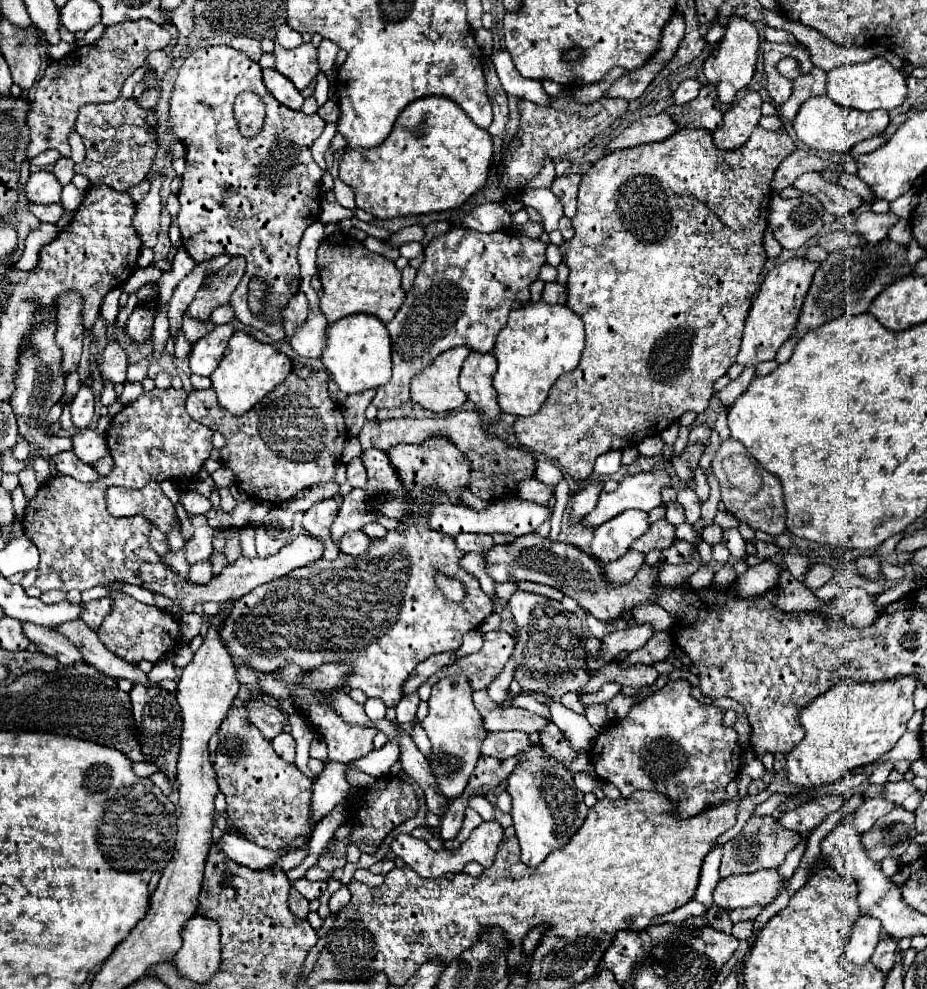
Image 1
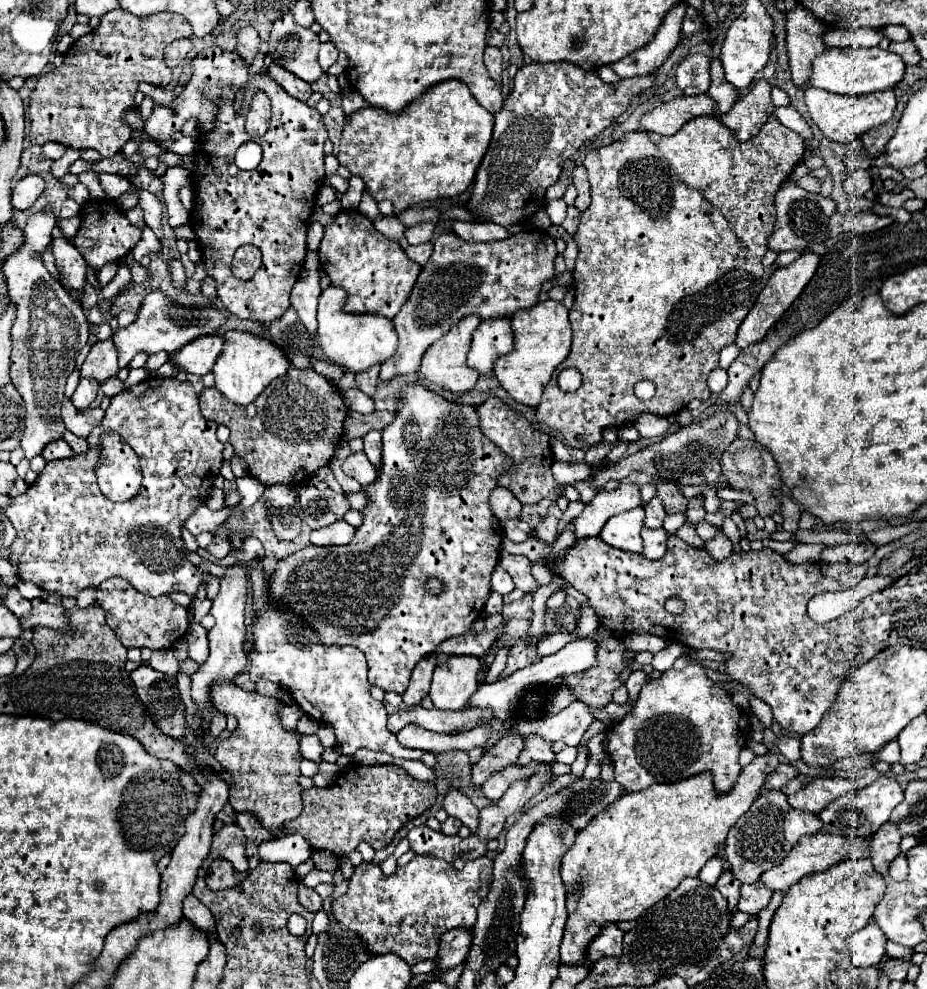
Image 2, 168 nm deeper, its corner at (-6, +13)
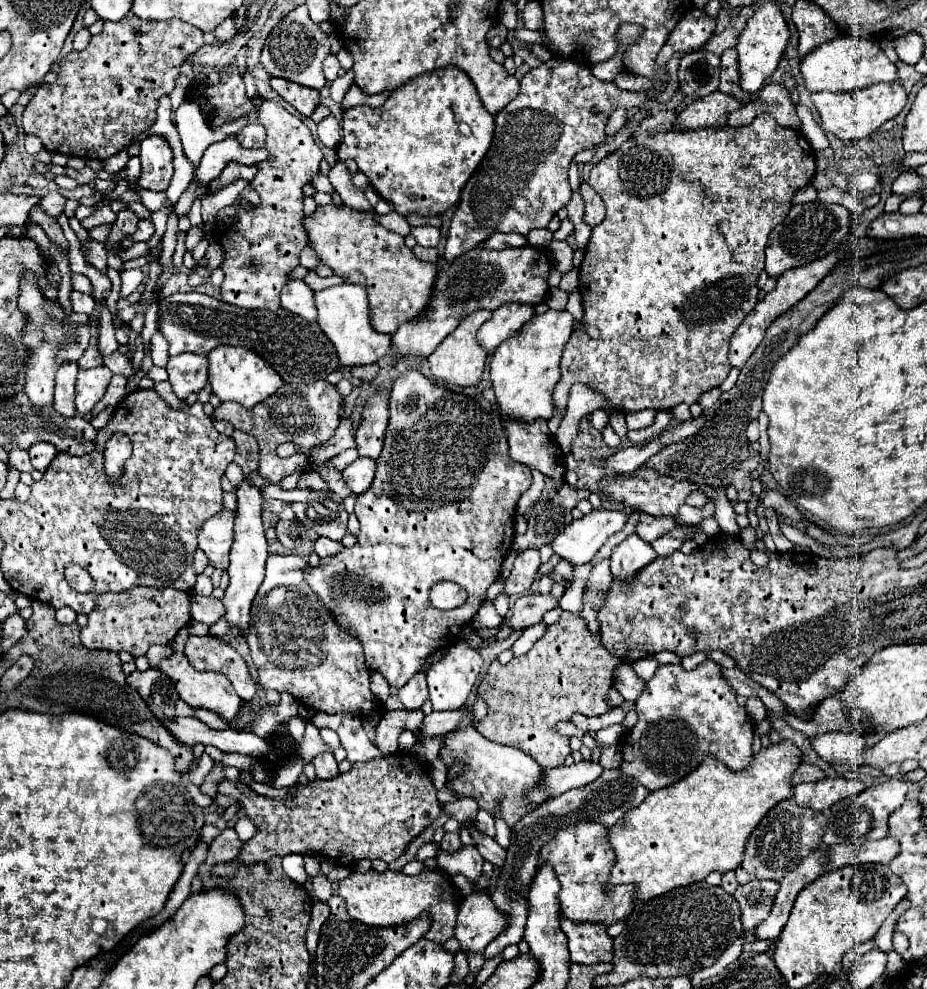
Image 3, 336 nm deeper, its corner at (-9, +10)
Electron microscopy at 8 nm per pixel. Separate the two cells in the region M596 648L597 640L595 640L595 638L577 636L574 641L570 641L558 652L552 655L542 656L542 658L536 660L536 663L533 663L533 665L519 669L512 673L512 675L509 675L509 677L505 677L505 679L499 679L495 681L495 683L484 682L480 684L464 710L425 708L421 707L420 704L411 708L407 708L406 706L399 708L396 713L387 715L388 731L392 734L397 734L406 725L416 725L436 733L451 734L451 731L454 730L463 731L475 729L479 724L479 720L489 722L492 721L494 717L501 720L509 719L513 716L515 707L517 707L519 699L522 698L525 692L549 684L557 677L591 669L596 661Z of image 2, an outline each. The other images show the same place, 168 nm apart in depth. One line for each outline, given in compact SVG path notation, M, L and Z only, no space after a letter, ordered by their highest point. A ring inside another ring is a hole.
M577 636L574 641L570 641L558 652L552 655L542 656L542 658L536 660L536 663L533 663L533 665L519 669L512 673L512 675L509 675L509 677L505 677L505 679L499 679L495 681L495 683L484 682L480 684L471 700L468 701L466 708L492 710L493 718L496 717L501 720L509 719L513 716L515 707L517 707L519 699L522 698L525 692L549 684L557 677L591 669L596 661L596 648L597 640L595 640L595 638Z
M420 704L399 708L387 715L387 728L392 734L399 733L406 725L416 725L436 733L475 729L479 720L492 721L492 710L464 708L464 710L441 710L421 707Z

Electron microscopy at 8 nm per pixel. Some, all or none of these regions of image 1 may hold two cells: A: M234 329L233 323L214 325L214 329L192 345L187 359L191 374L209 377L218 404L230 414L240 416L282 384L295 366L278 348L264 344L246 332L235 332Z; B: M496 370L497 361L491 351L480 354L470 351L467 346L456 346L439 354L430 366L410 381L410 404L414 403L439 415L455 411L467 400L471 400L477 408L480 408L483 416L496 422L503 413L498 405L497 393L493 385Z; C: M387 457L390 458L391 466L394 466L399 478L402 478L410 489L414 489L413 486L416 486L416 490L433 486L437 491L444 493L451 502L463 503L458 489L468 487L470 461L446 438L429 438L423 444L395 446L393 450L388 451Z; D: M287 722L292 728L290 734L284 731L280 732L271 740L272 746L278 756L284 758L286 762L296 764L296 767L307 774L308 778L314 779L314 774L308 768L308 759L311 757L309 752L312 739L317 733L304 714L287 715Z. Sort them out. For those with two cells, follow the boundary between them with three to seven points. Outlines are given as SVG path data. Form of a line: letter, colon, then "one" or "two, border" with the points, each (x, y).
A: two, border (234, 332), (227, 341), (227, 346), (209, 377)
B: two, border (471, 351), (463, 360), (458, 377), (459, 387), (468, 399)
C: one
D: two, border (290, 733), (295, 743), (294, 762)

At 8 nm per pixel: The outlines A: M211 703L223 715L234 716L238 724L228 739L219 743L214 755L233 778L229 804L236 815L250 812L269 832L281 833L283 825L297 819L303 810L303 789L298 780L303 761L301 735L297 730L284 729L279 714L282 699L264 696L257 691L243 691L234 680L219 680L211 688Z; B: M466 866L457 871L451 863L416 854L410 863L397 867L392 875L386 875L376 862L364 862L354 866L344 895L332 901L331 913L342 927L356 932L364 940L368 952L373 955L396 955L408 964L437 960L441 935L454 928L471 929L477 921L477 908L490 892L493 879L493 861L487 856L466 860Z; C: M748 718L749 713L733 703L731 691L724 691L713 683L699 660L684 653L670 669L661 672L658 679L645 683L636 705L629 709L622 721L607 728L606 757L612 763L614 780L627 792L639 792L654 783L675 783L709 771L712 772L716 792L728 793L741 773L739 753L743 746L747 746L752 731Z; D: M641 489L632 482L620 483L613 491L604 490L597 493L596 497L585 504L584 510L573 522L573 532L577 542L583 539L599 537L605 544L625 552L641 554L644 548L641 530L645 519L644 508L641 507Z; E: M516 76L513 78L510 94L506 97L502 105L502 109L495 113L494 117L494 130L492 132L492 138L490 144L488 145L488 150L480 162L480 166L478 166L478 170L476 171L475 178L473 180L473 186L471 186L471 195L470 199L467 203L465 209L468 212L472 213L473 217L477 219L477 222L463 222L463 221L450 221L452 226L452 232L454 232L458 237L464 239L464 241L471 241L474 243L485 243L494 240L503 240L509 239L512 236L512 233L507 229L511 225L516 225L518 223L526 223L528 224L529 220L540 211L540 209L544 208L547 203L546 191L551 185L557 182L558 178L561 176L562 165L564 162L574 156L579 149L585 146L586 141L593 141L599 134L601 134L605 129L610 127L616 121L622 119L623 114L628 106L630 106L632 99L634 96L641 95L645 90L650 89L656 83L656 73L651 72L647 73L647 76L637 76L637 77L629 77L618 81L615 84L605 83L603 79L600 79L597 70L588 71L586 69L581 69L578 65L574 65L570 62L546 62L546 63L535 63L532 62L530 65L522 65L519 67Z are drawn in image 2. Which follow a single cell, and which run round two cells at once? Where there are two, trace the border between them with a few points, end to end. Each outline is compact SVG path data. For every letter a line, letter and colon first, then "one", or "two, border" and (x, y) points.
A: one
B: one
C: one
D: two, border (639, 506), (616, 513), (603, 525), (599, 536)
E: two, border (477, 222), (487, 220), (506, 228)

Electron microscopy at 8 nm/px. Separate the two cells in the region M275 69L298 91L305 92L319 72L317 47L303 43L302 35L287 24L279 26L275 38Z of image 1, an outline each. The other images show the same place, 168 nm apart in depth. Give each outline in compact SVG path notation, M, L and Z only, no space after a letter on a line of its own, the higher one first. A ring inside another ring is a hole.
M284 23L282 26L279 26L275 43L284 47L285 50L290 50L303 44L302 35Z
M275 43L273 54L276 56L277 72L286 76L298 91L308 90L309 84L315 81L319 72L317 47L312 46L312 43L303 43L296 48L285 50Z

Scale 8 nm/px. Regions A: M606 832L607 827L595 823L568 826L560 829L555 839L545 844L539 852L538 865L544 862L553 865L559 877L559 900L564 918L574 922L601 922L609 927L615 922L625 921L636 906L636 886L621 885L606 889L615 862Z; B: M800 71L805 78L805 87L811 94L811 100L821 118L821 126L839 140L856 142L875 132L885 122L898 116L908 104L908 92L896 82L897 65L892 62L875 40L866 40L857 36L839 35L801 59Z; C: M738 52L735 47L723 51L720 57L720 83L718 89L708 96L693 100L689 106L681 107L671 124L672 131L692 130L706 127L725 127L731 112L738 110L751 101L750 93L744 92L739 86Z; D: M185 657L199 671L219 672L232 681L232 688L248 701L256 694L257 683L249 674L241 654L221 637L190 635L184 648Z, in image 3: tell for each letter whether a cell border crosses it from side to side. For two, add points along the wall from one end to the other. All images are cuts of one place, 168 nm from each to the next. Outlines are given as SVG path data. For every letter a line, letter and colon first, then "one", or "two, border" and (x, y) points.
A: one
B: two, border (895, 81), (872, 83), (869, 86), (850, 91), (837, 92), (825, 89), (813, 93)
C: two, border (718, 89), (735, 97), (743, 104)
D: one

